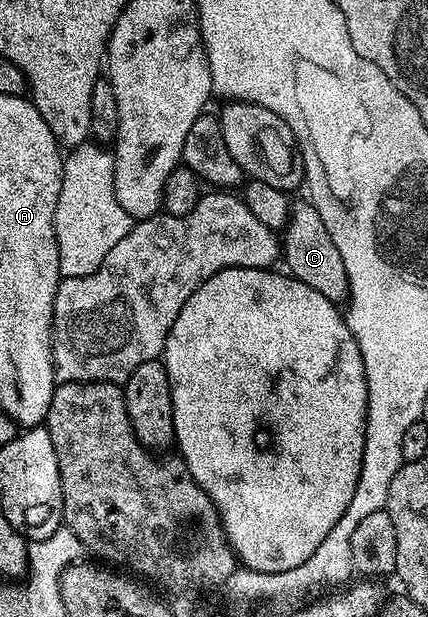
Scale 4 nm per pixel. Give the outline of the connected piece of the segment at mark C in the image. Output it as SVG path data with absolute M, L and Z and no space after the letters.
M310 200L293 201L288 211L288 223L282 231L282 262L287 273L302 284L310 284L314 292L322 292L326 300L337 304L348 297L348 277L346 266L342 264L342 256L338 256L338 248L334 240L330 240L330 232L326 232L326 224L322 224L322 216L318 216L318 208Z

